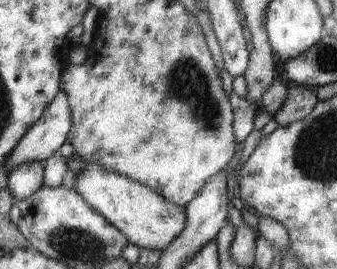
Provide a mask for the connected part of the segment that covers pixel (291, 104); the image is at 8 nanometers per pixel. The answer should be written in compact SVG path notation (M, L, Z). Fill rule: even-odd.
M292 86L287 93L288 96L286 95L282 106L274 114L278 126L308 117L319 101L318 96L310 88L304 88L304 86Z

